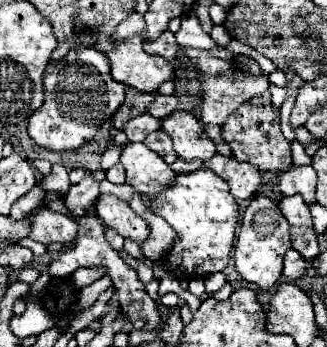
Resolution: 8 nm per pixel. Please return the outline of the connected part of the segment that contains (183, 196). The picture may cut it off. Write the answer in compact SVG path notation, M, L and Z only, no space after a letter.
M207 169L177 175L175 183L151 201L155 203L155 213L177 231L175 245L167 253L169 271L173 275L185 275L189 279L207 277L209 273L217 273L227 267L233 247L233 233L239 223L239 205L229 193L225 179Z

